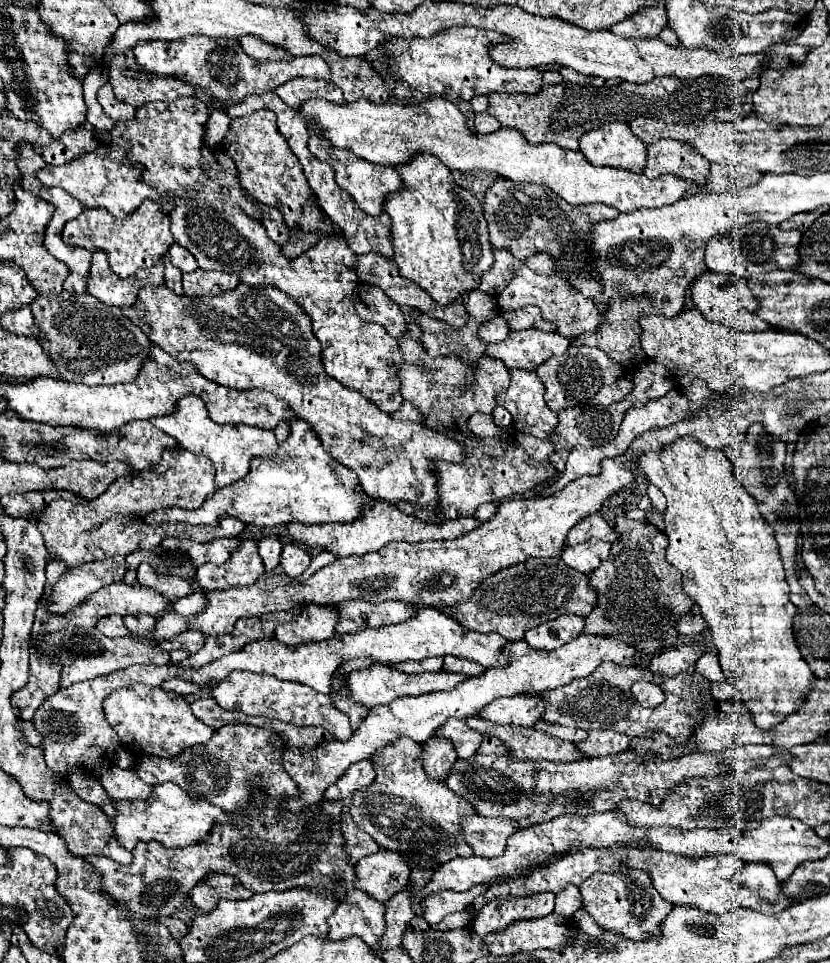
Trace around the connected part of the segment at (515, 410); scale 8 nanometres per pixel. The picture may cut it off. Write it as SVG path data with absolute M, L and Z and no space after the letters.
M512 371L512 383L498 395L498 405L512 413L512 429L516 433L548 439L558 425L558 415L544 401L544 385L536 371Z

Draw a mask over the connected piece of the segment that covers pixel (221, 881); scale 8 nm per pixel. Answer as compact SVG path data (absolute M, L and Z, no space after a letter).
M218 873L208 875L206 883L200 883L190 891L190 899L202 911L210 911L210 903L216 903L218 899L248 899L252 895L254 893L246 889L236 877Z

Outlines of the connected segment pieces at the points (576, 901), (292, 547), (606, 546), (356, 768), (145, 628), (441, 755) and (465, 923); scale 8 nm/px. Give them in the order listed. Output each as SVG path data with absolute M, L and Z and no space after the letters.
M566 885L566 889L562 889L556 895L556 913L562 917L572 917L578 909L582 907L582 897L576 885Z
M286 543L282 547L282 569L290 577L300 577L310 565L310 553L298 543Z
M592 539L574 547L568 547L562 551L562 559L572 569L590 575L602 561L606 561L610 555L610 543Z
M358 761L356 765L350 765L344 775L332 783L326 793L324 793L324 799L330 799L330 801L350 801L350 795L356 791L356 789L362 789L366 785L372 783L374 779L374 765L372 761Z
M128 615L124 617L124 625L128 627L128 631L138 633L138 635L150 635L150 631L154 628L157 618L150 615Z
M432 737L422 745L422 763L426 773L436 779L444 781L456 761L456 749L452 749L452 741L446 737Z
M458 911L458 913L446 915L446 917L444 917L438 925L434 925L434 927L440 929L440 931L450 931L450 929L454 929L454 927L470 927L472 921L474 921L474 917L468 917L468 913Z

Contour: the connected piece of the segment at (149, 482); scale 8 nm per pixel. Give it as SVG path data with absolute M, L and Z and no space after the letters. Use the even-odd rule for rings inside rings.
M186 449L174 451L174 453L164 453L162 461L146 469L142 473L132 473L126 477L120 477L114 481L100 497L88 501L86 505L82 503L70 503L56 499L46 509L40 513L36 525L40 533L44 535L46 549L48 549L48 559L50 561L62 561L68 567L78 567L92 563L96 559L108 559L118 555L128 555L136 549L156 549L160 541L168 537L176 539L190 539L198 543L208 543L214 541L216 537L242 537L246 525L242 521L236 521L232 517L222 517L218 527L208 527L208 525L144 525L140 521L134 521L132 525L126 523L126 517L144 517L146 513L152 513L156 509L166 509L166 507L182 507L182 509L196 509L206 501L212 493L216 491L214 485L214 467L212 461L202 457L202 455L192 455ZM94 523L100 523L100 529L94 529Z

